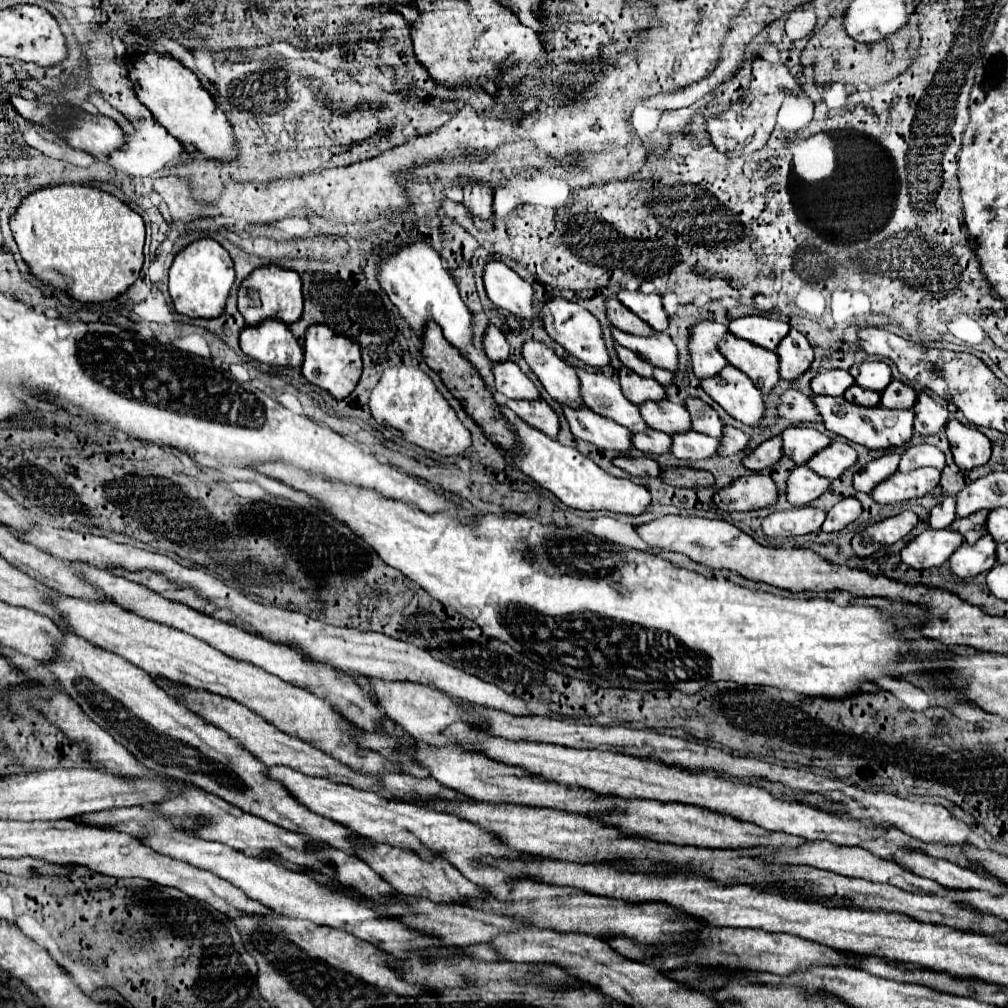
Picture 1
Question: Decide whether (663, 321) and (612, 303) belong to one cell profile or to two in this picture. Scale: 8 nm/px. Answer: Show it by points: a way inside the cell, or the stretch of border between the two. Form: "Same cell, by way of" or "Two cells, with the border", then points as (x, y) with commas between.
Two cells, with the border (618, 297), (623, 306), (626, 306), (633, 314), (639, 316), (643, 322), (654, 328), (656, 332)

